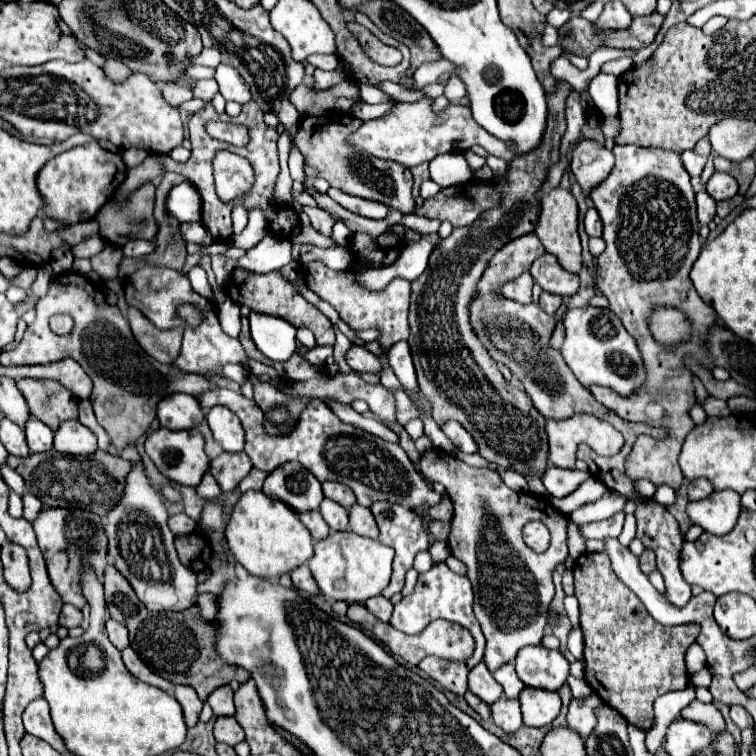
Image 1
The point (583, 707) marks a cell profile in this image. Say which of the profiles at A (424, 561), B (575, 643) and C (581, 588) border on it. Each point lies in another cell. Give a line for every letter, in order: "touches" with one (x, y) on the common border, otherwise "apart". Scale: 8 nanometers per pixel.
A: apart
B: apart
C: touches (598, 696)

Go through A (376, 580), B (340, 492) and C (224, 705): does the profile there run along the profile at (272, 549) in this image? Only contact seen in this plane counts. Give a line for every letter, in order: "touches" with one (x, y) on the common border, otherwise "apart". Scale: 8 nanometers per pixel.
A: touches (313, 553)
B: apart
C: apart

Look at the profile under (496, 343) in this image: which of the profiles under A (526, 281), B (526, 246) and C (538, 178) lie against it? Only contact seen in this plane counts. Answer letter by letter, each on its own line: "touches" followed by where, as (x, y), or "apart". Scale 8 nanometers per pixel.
A: touches (514, 300)
B: touches (487, 292)
C: touches (475, 334)

